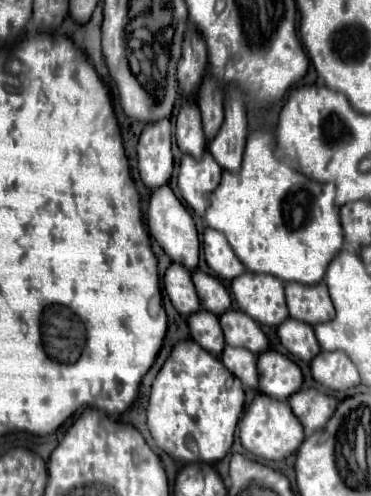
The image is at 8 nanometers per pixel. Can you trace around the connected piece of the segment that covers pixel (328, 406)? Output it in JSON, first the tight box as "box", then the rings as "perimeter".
{"box":[288,389,338,433],"perimeter":[[[316,389],[298,391],[288,399],[288,403],[298,421],[304,425],[306,433],[314,433],[326,427],[330,415],[334,415],[338,407],[338,401],[334,397],[328,397]]]}

